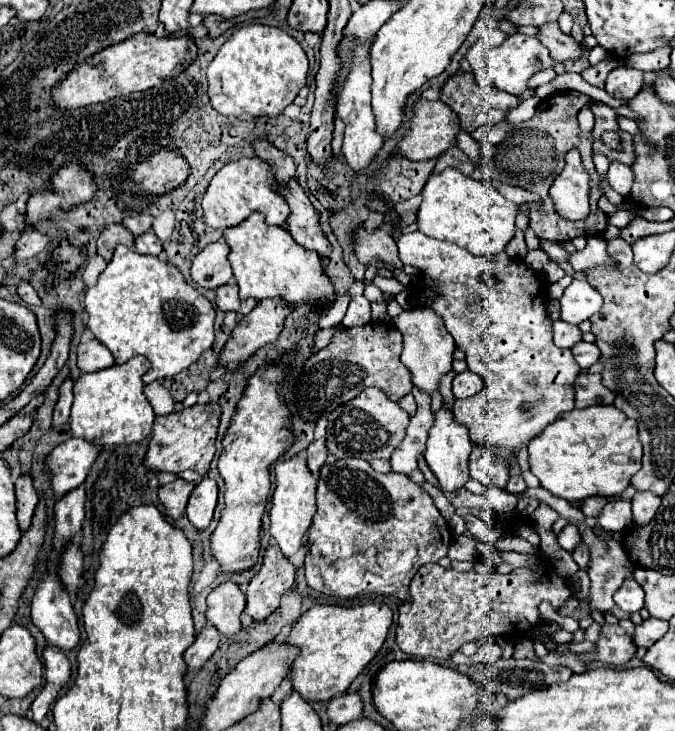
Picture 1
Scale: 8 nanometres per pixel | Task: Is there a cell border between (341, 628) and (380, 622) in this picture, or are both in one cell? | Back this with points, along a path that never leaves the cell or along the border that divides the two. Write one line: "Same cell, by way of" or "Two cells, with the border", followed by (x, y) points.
Same cell, by way of (361, 636)

